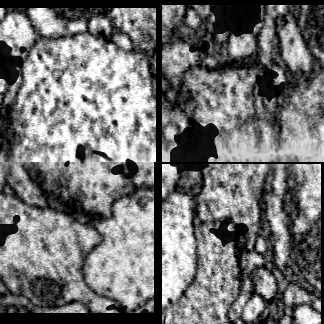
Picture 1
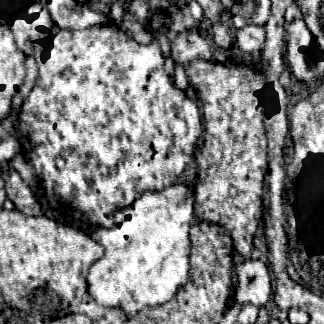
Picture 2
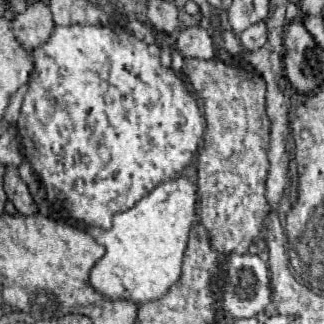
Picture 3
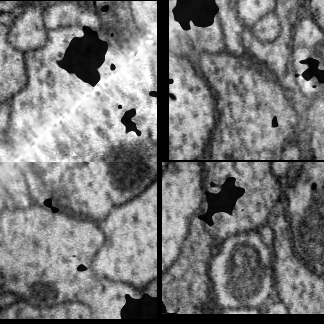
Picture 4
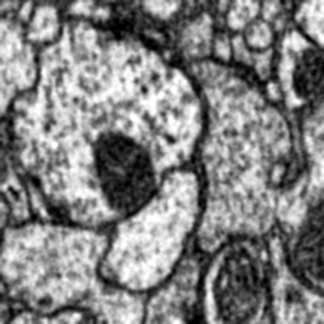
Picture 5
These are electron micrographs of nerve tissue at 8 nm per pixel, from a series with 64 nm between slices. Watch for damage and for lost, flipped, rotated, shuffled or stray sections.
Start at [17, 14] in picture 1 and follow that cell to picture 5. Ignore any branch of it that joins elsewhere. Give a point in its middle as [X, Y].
[45, 28]

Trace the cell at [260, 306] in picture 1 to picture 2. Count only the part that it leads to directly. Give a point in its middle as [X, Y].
[247, 319]

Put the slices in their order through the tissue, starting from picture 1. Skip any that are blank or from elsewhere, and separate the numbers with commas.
1, 2, 3, 4, 5

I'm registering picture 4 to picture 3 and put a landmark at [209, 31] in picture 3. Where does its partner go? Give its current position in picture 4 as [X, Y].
[220, 23]

